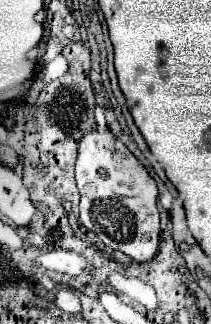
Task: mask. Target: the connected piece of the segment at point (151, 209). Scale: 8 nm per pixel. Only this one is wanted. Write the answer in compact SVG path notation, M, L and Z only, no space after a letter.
M91 129L81 137L75 179L81 193L81 223L111 249L123 251L137 263L151 261L159 247L157 185L109 129Z

